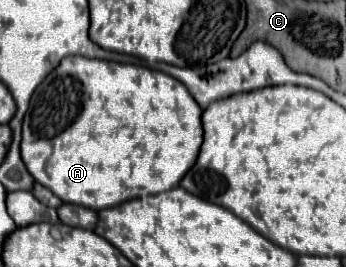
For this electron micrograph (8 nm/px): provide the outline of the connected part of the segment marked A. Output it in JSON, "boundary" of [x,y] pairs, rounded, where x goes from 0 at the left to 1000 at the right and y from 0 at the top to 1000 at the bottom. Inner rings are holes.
{"boundary":[[[208,206],[208,213],[185,213],[173,228],[173,243],[98,341],[98,356],[87,371],[87,408],[69,438],[58,558],[64,558],[64,603],[75,610],[75,633],[104,670],[104,685],[121,685],[127,700],[139,700],[185,760],[237,768],[237,775],[254,775],[272,790],[295,790],[295,783],[353,768],[376,745],[399,745],[416,730],[445,730],[445,723],[457,730],[468,715],[514,700],[526,663],[538,655],[538,640],[549,625],[561,625],[561,610],[572,596],[572,566],[584,543],[584,498],[590,498],[584,491],[584,408],[572,401],[572,386],[561,386],[561,371],[549,371],[549,348],[538,341],[538,326],[526,311],[514,311],[514,296],[503,296],[468,266],[439,266],[410,243],[358,243],[358,236],[329,236],[329,228]]]}

